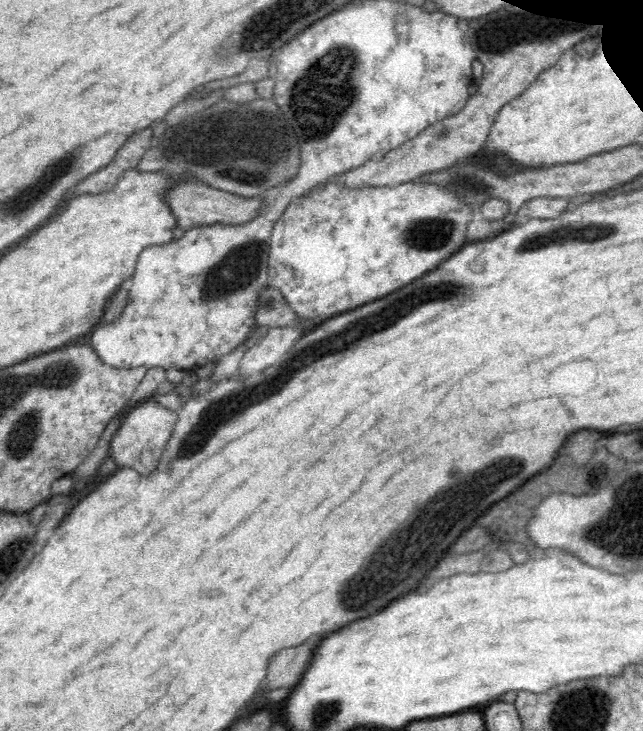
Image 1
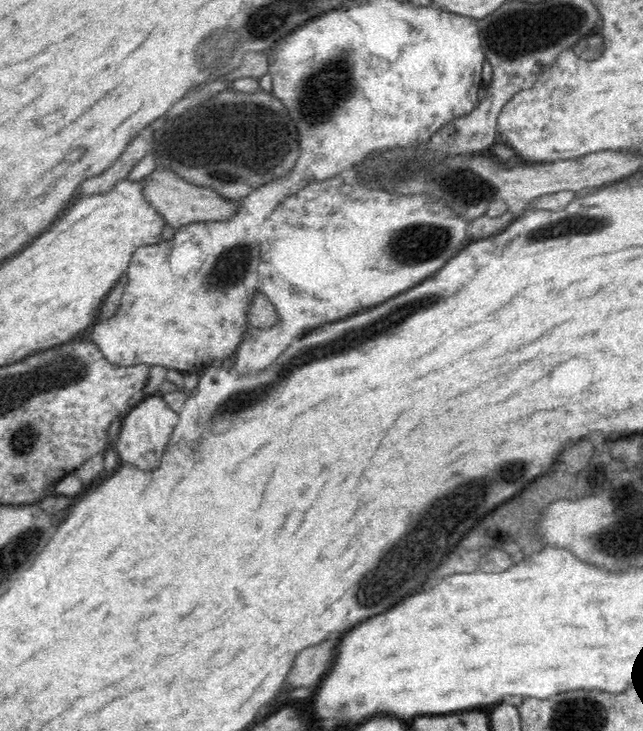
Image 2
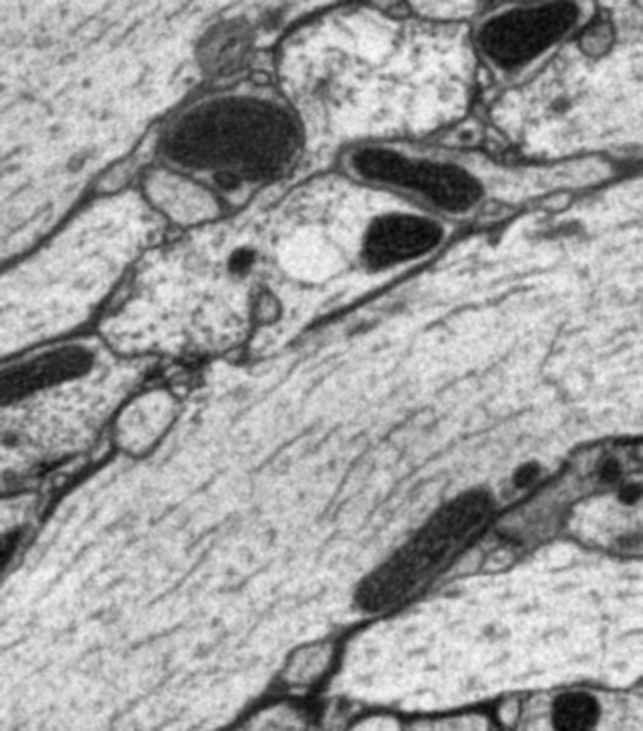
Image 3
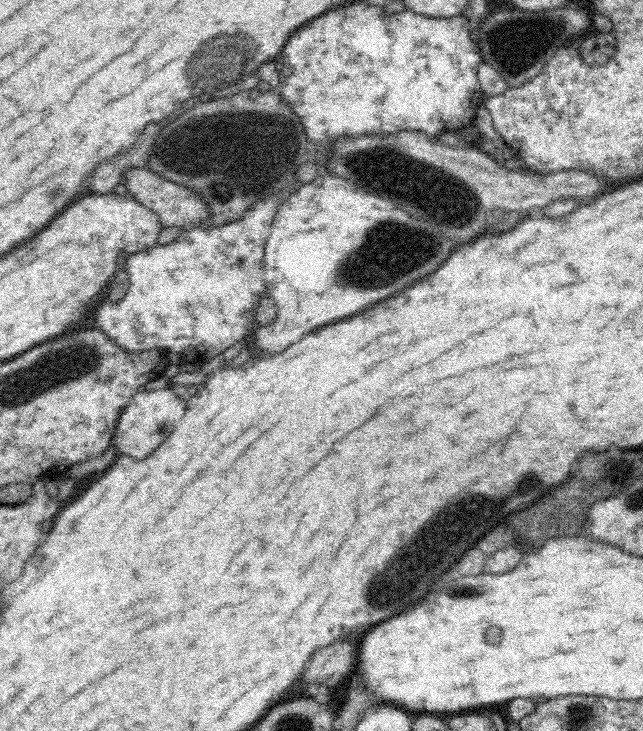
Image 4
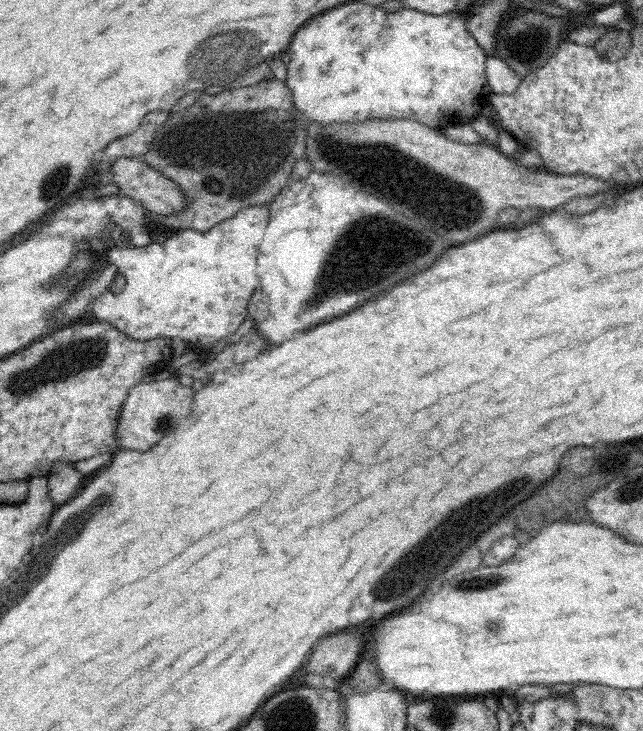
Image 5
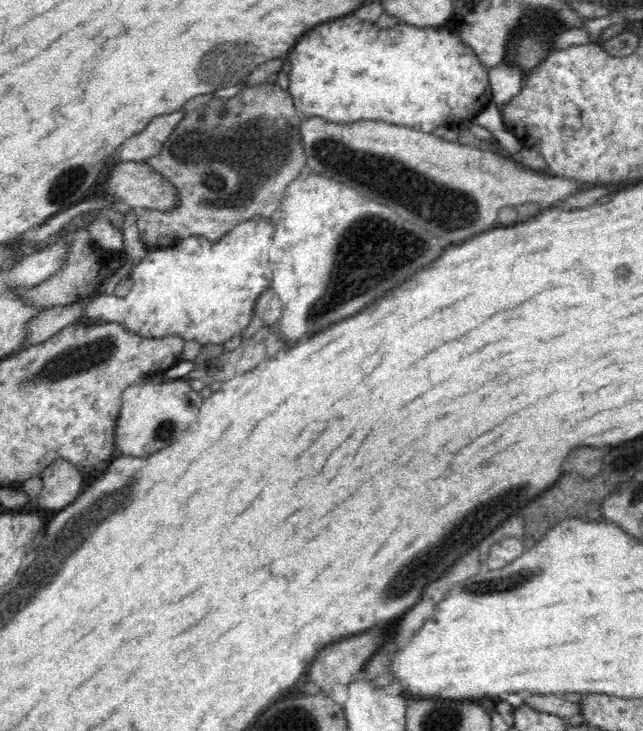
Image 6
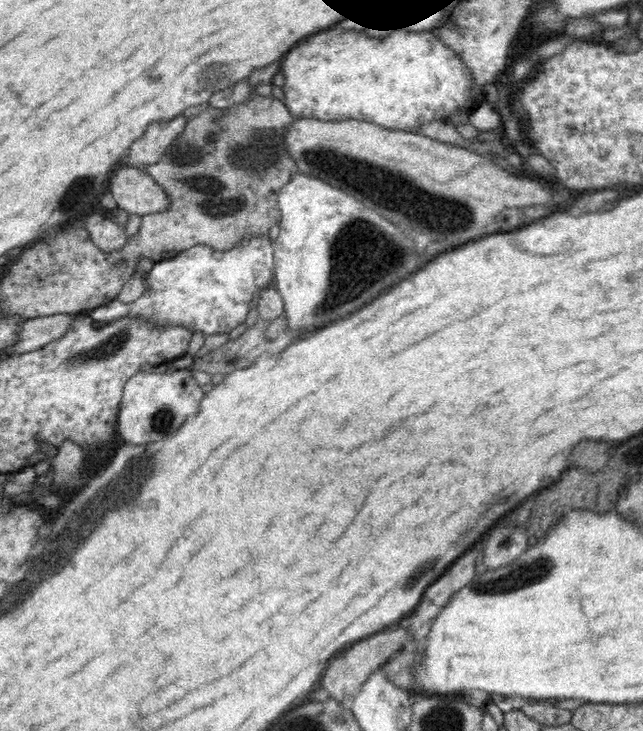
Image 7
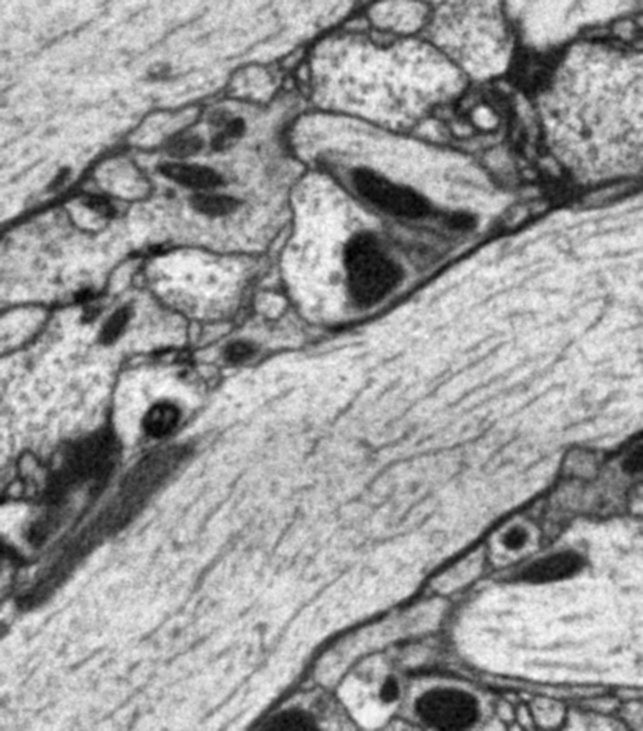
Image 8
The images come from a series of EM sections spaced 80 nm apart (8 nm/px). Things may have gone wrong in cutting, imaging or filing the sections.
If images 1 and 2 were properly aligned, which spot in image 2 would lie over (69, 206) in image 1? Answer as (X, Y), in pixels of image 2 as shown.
(67, 210)

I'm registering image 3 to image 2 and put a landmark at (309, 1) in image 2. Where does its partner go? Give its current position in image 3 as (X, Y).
(306, 1)

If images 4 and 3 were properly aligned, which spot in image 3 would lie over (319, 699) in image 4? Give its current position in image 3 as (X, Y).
(308, 699)

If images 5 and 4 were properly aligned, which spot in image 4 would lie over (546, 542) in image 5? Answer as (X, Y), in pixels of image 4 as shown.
(554, 552)

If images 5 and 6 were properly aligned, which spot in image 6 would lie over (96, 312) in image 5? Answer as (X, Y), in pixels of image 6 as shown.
(97, 315)

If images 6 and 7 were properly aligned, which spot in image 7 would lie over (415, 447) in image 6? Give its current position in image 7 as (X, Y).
(416, 445)

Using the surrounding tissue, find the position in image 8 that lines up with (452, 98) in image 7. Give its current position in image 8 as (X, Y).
(453, 100)

